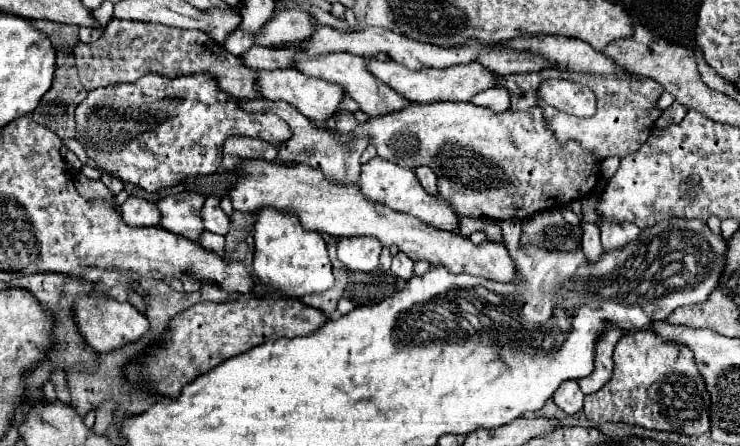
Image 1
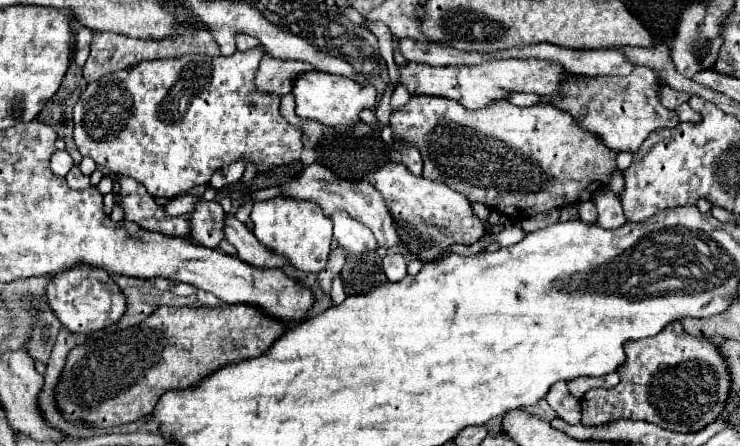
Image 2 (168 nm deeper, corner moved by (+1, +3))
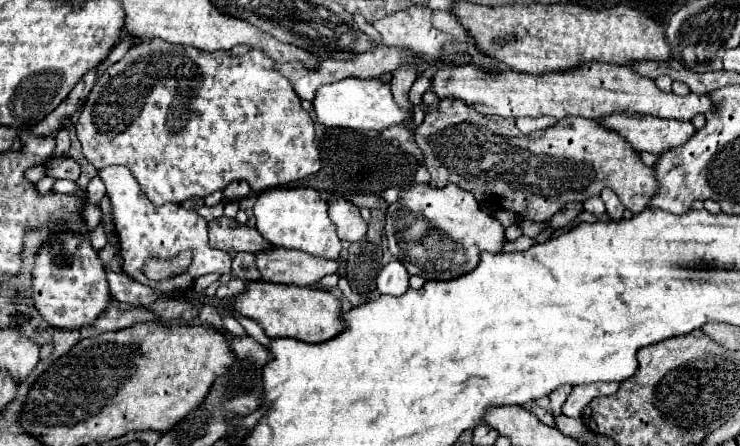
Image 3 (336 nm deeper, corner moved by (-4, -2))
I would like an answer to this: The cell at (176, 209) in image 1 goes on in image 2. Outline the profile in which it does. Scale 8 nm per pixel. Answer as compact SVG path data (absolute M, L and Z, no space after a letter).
M200 201L196 203L196 211L190 215L190 239L198 245L216 249L218 243L224 239L222 221L224 211L218 201Z

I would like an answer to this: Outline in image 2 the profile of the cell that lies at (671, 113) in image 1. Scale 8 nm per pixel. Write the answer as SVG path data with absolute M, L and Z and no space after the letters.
M682 103L682 105L680 105L678 109L676 109L676 113L678 113L678 117L680 117L680 121L692 121L692 123L696 123L696 121L700 121L700 115L698 115L696 111L692 111L688 103Z

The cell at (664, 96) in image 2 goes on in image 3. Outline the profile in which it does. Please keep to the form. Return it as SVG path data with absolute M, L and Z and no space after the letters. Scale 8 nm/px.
M473 64L449 68L443 66L433 76L433 92L439 98L459 98L467 102L477 112L485 116L497 114L503 118L519 118L519 116L553 116L563 120L567 116L581 116L581 118L605 118L617 112L637 112L649 114L657 118L675 118L675 120L691 120L697 114L715 112L713 100L703 94L687 94L677 96L673 92L663 92L655 86L653 80L637 74L627 66L617 64L583 64L577 70L569 72L553 72L543 76L521 74L521 72L497 72L489 74L479 70Z

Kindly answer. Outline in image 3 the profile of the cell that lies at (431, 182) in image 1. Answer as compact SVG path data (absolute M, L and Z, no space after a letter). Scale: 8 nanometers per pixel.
M403 64L401 68L397 68L397 72L393 72L391 78L391 92L395 96L395 102L403 108L411 108L411 102L407 98L411 84L415 82L415 78L419 76L417 68L413 68L413 64Z

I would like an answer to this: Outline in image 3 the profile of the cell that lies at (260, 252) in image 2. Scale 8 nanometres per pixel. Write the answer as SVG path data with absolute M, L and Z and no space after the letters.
M271 248L259 252L255 258L261 278L265 282L279 282L279 284L311 286L321 278L325 278L327 274L335 274L339 270L337 260L321 260L301 250Z

